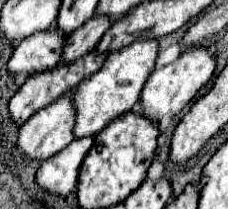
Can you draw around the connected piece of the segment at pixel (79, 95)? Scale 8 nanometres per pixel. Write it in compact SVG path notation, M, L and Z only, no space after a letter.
M137 41L117 53L111 53L103 67L91 75L91 79L85 79L79 83L79 87L73 91L71 101L75 105L75 127L73 127L73 137L83 139L83 137L95 137L101 129L105 129L111 121L121 117L123 113L129 113L133 105L139 101L141 89L147 81L147 77L153 71L157 57L157 41Z

